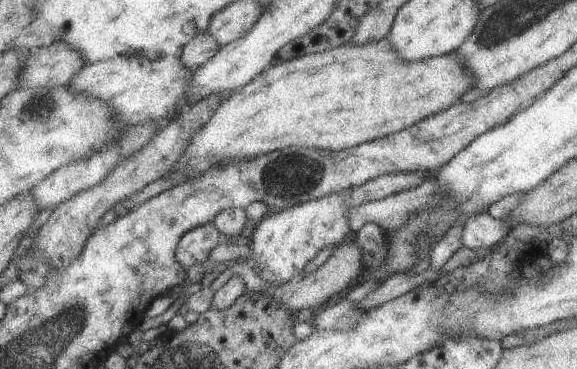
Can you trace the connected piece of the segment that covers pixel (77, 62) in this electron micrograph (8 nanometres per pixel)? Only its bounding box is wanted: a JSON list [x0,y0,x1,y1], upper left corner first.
[17,40,86,89]

